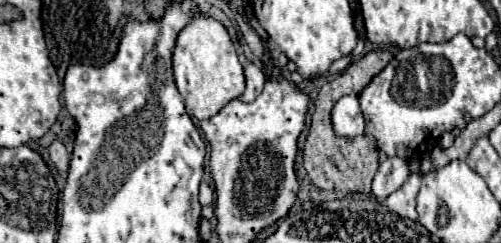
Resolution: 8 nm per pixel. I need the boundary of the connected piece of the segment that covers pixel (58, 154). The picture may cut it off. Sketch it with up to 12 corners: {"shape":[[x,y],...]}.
{"shape":[[59,140],[49,146],[51,162],[61,176],[69,170],[69,152]]}

